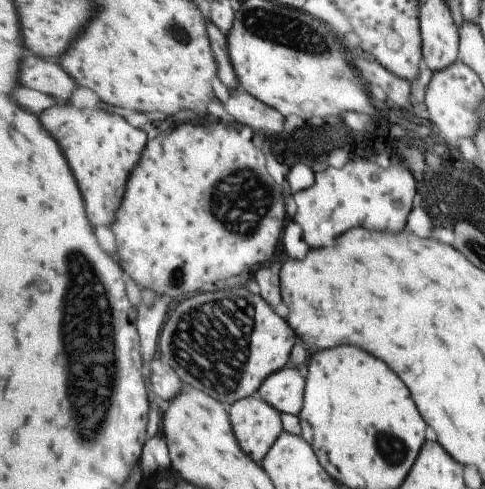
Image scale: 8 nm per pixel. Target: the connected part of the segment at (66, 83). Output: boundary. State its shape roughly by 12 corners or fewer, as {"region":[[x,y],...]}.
{"region":[[28,49],[20,83],[70,101],[77,81]]}

